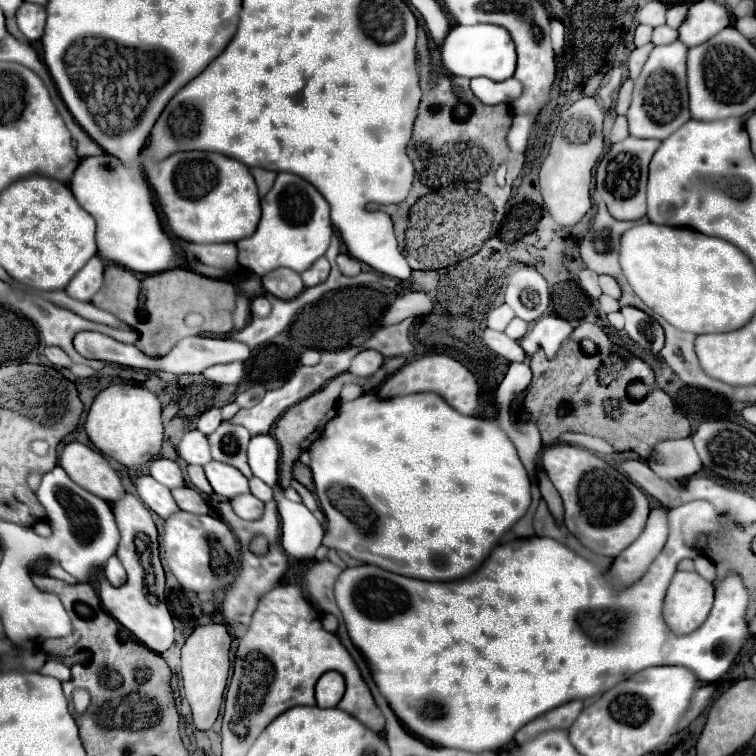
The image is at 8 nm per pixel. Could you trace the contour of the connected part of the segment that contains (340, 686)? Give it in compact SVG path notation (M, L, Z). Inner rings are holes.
M326 672L316 682L316 704L320 708L334 708L344 694L344 678L340 672Z

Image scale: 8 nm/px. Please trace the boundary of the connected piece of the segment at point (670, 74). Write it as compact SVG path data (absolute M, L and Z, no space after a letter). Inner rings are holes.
M680 40L666 46L656 46L650 52L640 76L634 80L632 104L626 112L628 130L632 136L664 140L690 120L686 90L686 54L688 46L684 46Z

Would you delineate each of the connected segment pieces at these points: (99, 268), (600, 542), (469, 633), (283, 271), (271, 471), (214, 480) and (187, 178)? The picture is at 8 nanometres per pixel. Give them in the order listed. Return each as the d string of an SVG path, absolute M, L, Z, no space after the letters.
M94 256L76 276L74 280L70 280L70 284L66 286L66 294L82 300L82 302L90 302L92 296L100 290L104 282L104 264L98 256Z
M568 444L544 448L542 466L564 500L564 524L582 546L594 554L616 558L642 534L650 512L648 496L630 480L626 480L626 476L614 466L606 464L586 448Z
M532 536L532 538L518 538L518 540L512 540L512 542L506 542L506 544L498 544L476 572L472 572L466 578L452 580L452 582L426 582L426 580L414 580L414 578L408 578L408 576L404 578L400 574L388 572L388 570L372 566L372 564L346 568L336 580L334 596L336 596L336 604L342 612L342 618L346 620L346 628L348 628L348 636L350 636L352 644L358 646L362 650L362 654L366 656L368 664L370 664L372 678L374 678L380 694L386 698L386 702L394 710L394 714L412 732L418 732L422 738L438 742L446 748L458 748L458 750L480 754L480 752L498 752L500 748L504 748L506 744L510 744L514 740L516 730L520 730L526 722L538 718L540 714L544 714L544 712L548 712L548 710L552 710L552 708L556 708L564 702L570 702L570 700L584 700L584 698L590 698L590 696L596 696L596 694L604 694L606 690L610 690L618 682L622 682L622 680L630 678L632 674L636 674L644 668L650 668L650 666L662 666L662 664L684 666L684 668L690 668L690 672L694 672L694 676L698 676L700 682L710 684L710 682L720 680L730 670L734 658L738 656L738 652L742 650L744 642L750 636L748 634L748 622L746 622L748 594L746 594L742 580L738 576L724 578L715 590L712 612L710 612L708 620L696 632L686 634L686 636L676 636L664 624L662 600L664 600L666 588L668 588L668 584L670 584L670 580L676 572L678 562L680 562L678 554L672 552L670 546L666 546L658 554L658 558L652 562L648 572L634 586L618 592L618 590L610 588L610 584L606 582L602 568L580 558L570 548L566 548L564 544L560 544L552 538Z
M278 268L262 276L262 288L264 292L274 294L276 298L290 300L290 298L296 298L304 290L304 284L298 272L292 272L288 268Z
M270 434L254 436L248 446L248 464L260 480L264 480L268 486L274 486L278 482L278 458L280 450L276 444L276 462L274 462L274 444L276 440Z
M212 460L204 466L204 472L206 472L206 478L208 478L210 486L214 488L214 492L228 498L228 500L232 500L234 496L250 492L248 478L240 470L228 466L228 464Z
M178 152L164 162L148 164L150 184L158 196L172 234L186 242L238 242L254 232L260 220L260 198L248 166L216 152Z

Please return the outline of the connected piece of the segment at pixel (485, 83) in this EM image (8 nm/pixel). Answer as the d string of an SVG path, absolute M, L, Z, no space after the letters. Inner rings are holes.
M472 78L472 92L484 104L512 104L522 94L522 84L516 78L494 82L488 78Z

